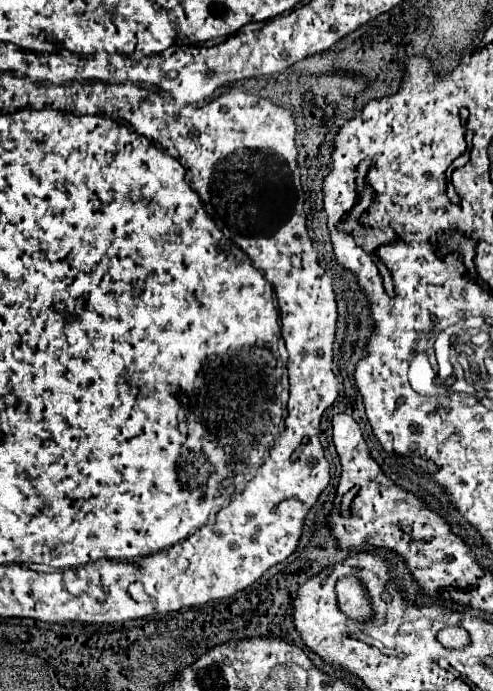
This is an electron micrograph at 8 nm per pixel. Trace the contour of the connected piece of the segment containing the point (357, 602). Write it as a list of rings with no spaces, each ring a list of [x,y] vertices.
[[[346,576],[336,586],[340,610],[344,610],[350,618],[368,620],[370,618],[370,598],[364,594],[364,586],[358,578]]]

